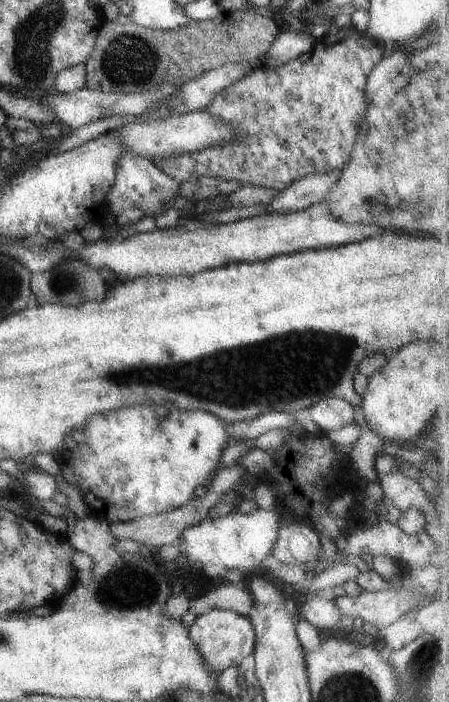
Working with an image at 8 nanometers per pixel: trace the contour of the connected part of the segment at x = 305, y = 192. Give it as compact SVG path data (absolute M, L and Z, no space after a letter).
M342 170L305 176L290 184L286 190L280 191L280 194L268 204L268 212L286 214L322 202L341 176Z

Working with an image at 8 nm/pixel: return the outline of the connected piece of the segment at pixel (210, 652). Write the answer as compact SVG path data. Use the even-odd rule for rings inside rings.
M213 608L209 611L203 610L199 614L194 624L189 628L190 640L198 648L200 656L204 658L206 666L210 666L212 672L221 673L230 666L237 666L252 654L255 644L255 630L250 619L228 609Z

